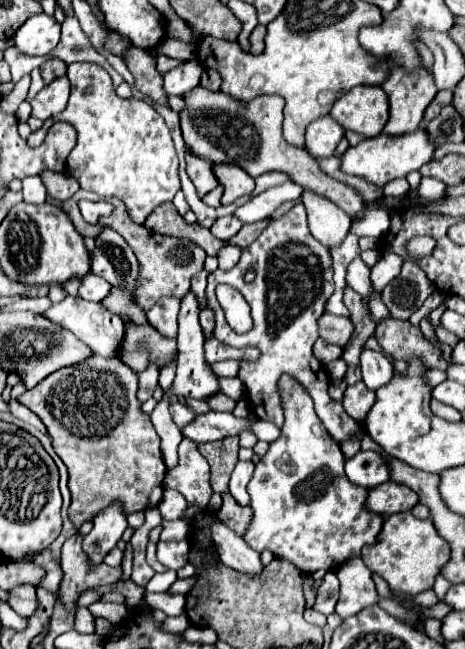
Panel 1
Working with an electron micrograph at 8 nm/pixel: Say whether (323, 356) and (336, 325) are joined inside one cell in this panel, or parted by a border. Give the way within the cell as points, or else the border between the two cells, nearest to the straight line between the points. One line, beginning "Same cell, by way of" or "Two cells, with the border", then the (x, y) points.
Two cells, with the border (319, 337), (325, 340), (327, 344), (335, 344), (335, 346), (341, 346), (344, 348)

